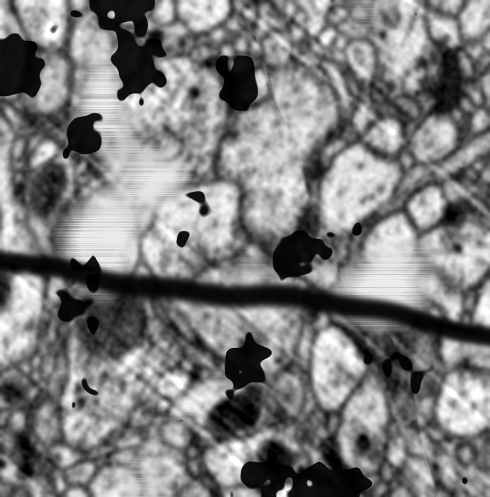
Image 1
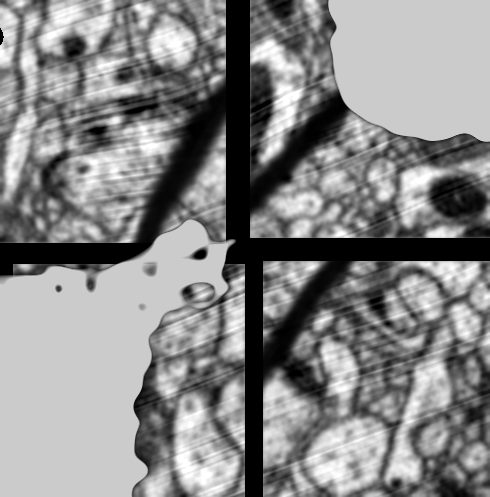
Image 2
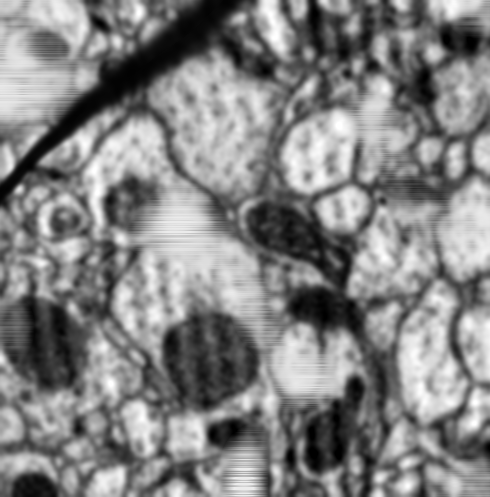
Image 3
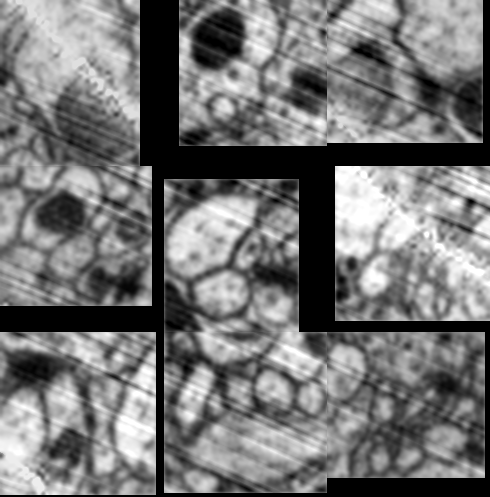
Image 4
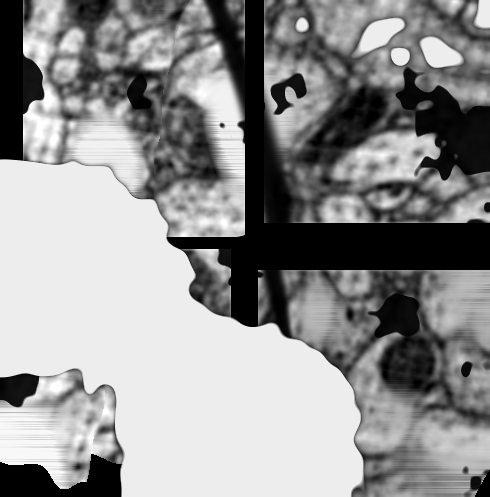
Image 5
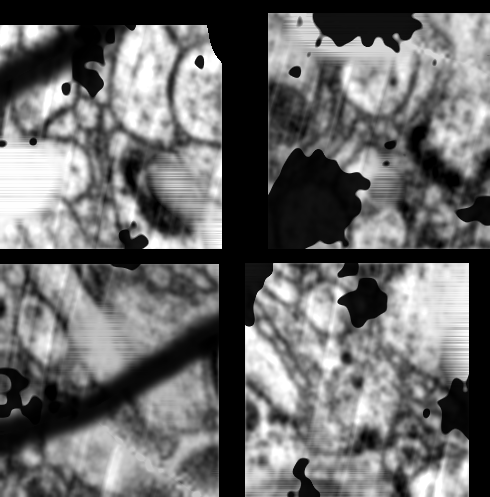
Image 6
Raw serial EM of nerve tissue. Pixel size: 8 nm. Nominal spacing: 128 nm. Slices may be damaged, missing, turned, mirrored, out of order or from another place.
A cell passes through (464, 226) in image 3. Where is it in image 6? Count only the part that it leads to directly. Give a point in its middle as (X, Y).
(141, 107)

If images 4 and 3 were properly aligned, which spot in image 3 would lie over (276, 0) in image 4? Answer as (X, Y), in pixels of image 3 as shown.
(4, 254)

